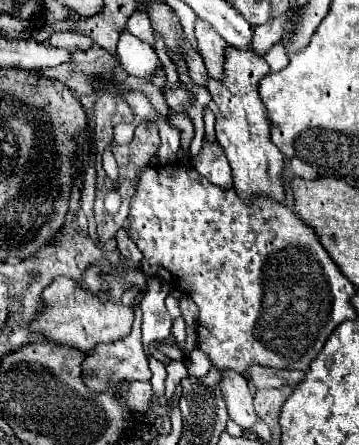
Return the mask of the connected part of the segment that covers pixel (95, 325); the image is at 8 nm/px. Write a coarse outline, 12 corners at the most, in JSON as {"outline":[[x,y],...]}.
{"outline":[[65,276],[31,330],[89,352],[129,336],[133,306]]}

